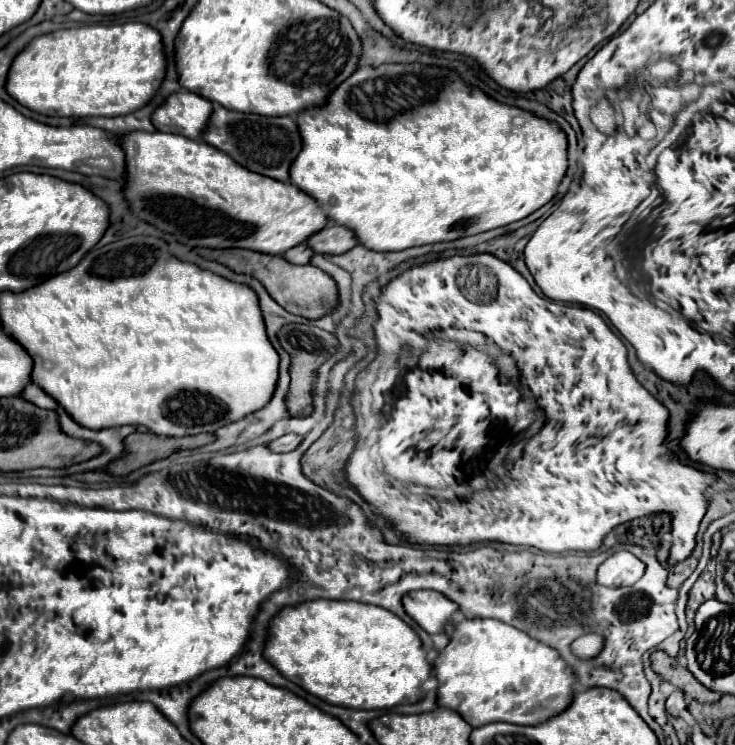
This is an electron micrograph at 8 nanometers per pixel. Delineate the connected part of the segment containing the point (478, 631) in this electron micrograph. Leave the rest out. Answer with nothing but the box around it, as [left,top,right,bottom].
[433,618,577,728]

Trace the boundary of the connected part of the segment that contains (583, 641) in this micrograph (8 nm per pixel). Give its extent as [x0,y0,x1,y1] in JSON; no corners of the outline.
[573,634,603,658]

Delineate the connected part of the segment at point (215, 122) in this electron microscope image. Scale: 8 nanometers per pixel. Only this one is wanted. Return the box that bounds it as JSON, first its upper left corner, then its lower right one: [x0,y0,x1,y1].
[201,104,301,182]

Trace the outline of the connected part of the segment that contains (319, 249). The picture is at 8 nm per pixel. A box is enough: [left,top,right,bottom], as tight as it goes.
[307,224,359,254]

